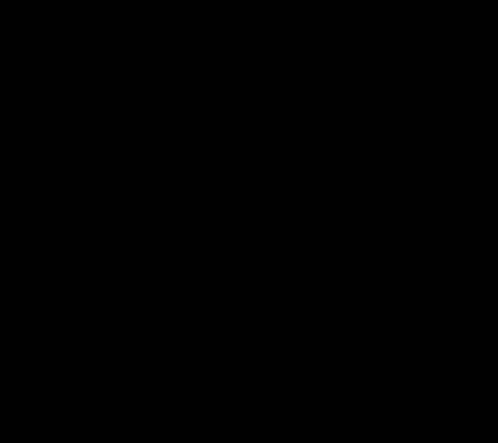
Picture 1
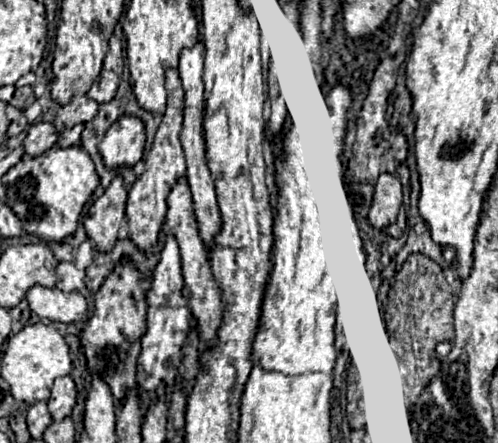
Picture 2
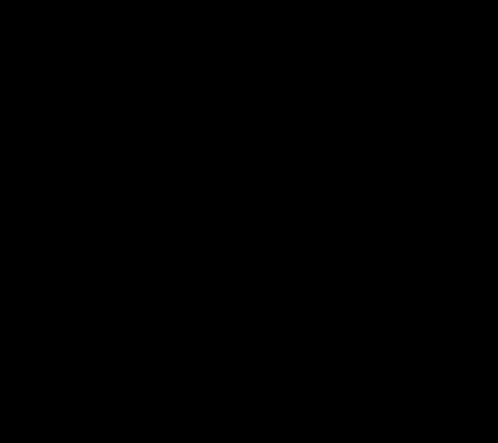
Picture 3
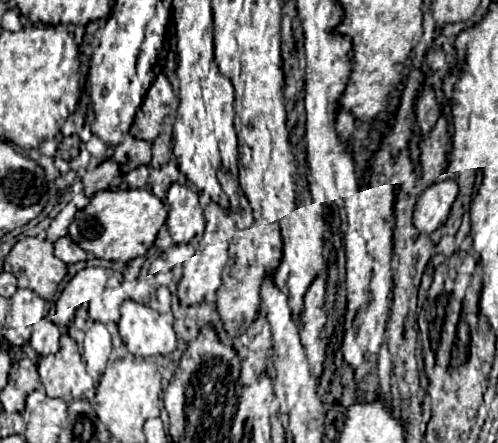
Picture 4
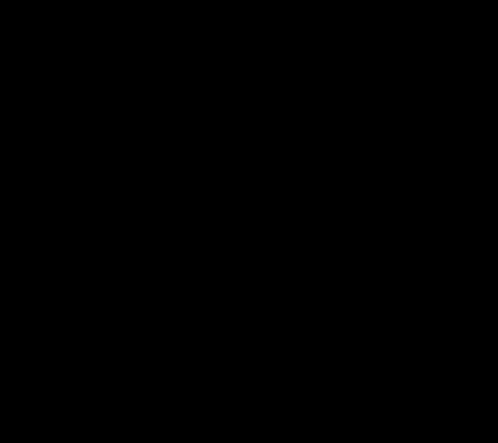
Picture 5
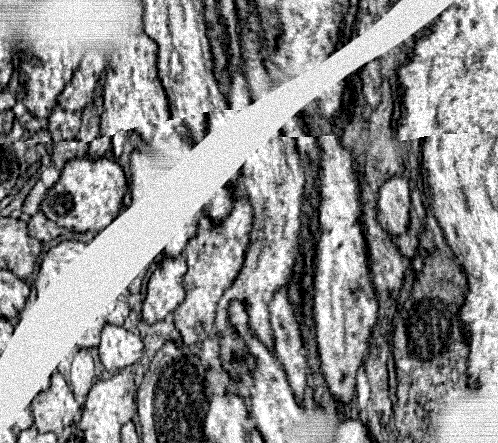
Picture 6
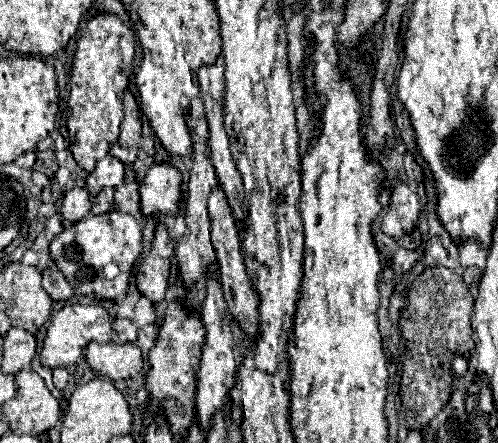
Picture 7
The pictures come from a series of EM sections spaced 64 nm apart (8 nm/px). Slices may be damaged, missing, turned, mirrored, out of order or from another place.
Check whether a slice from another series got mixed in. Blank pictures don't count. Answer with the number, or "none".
none

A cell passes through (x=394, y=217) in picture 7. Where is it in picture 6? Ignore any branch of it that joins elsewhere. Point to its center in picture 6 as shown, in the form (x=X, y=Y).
(x=393, y=206)

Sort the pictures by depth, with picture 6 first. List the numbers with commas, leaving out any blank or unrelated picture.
6, 4, 2, 7

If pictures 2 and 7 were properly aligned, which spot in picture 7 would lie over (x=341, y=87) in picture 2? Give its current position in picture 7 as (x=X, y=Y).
(x=341, y=106)

